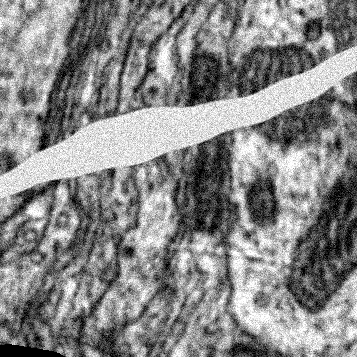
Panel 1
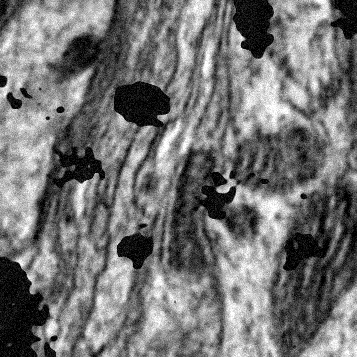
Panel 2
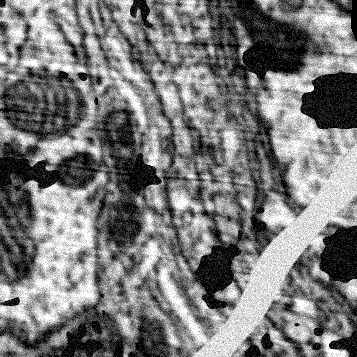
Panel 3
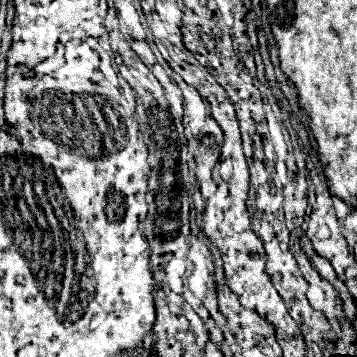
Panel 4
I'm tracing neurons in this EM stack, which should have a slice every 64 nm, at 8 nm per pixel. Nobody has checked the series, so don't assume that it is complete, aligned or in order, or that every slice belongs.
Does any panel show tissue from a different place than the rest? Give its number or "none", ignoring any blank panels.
none

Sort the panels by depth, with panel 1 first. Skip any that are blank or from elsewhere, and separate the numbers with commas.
1, 4, 2, 3

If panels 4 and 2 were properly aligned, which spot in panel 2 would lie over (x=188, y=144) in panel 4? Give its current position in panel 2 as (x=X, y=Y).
(x=169, y=184)

